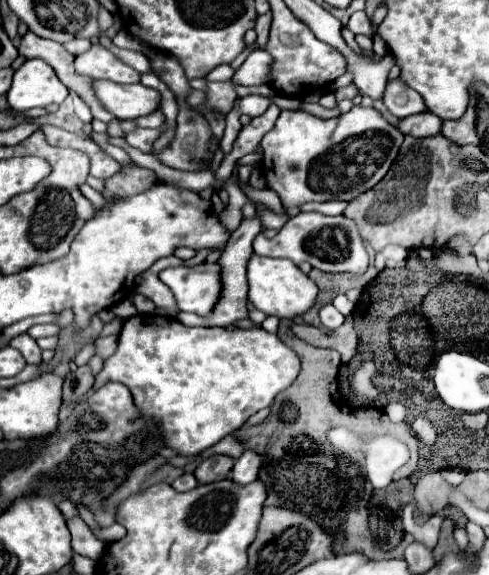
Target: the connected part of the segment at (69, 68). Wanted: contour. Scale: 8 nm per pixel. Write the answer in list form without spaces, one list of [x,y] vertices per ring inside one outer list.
[[[31,31],[21,39],[19,47],[17,47],[19,55],[25,59],[43,59],[45,63],[49,63],[53,67],[53,71],[57,73],[57,77],[63,81],[63,85],[67,85],[69,89],[73,89],[91,109],[93,119],[101,119],[105,123],[109,123],[113,119],[111,113],[107,113],[99,101],[93,95],[91,89],[91,79],[89,77],[81,77],[73,71],[73,55],[67,53],[61,43],[51,41],[51,39],[43,39],[33,35]]]

